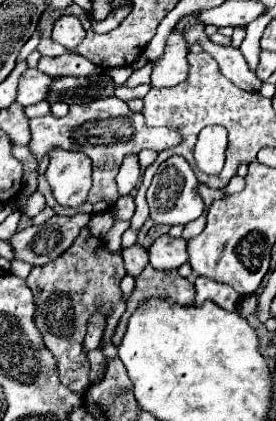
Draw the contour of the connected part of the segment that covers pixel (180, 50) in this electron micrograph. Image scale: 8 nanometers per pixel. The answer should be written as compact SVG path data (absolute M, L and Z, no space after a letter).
M173 29L165 41L165 53L153 61L151 87L175 87L183 83L189 75L187 63L187 41L181 29Z

